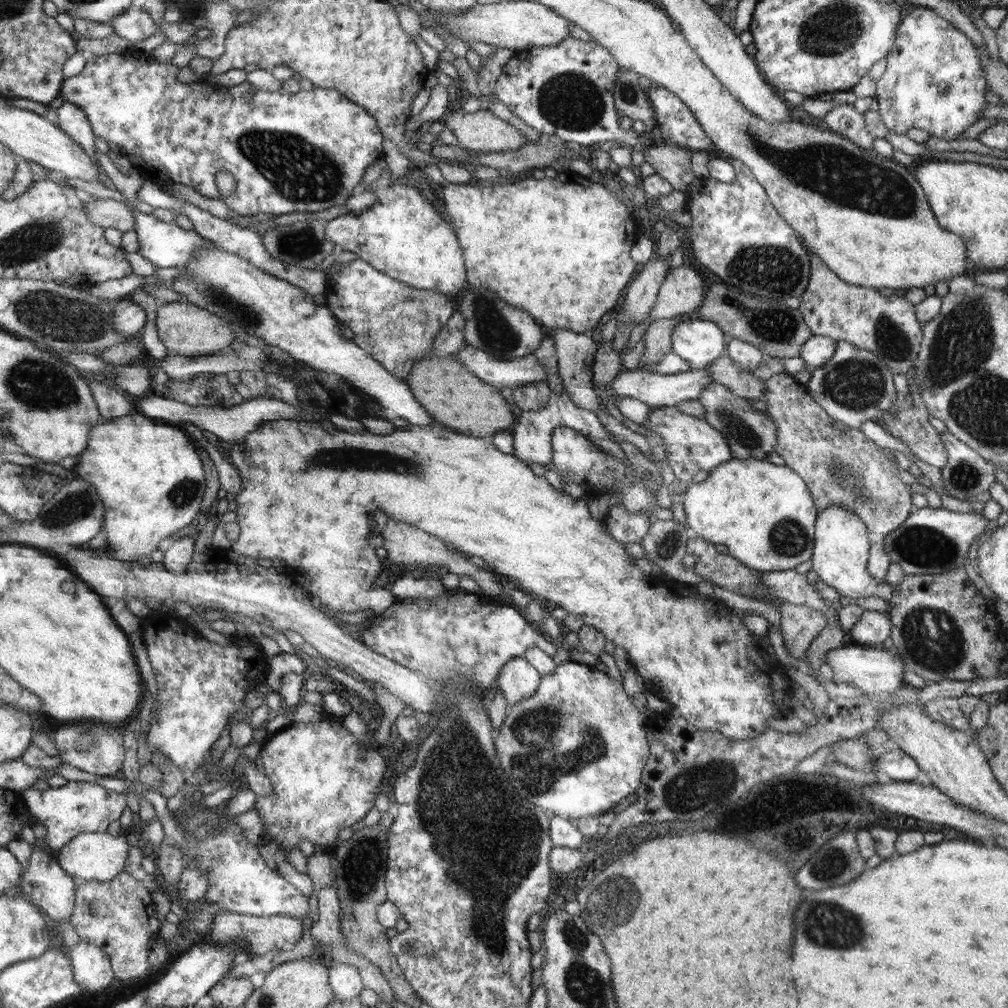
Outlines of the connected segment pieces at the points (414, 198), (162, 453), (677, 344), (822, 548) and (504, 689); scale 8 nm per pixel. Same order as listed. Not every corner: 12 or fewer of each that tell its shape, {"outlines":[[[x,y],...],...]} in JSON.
{"outlines":[[[396,181],[326,240],[420,290],[462,294],[452,226]],[[133,411],[90,430],[76,472],[134,562],[192,524],[190,438]],[[686,319],[669,350],[705,369],[726,356],[731,338],[715,322]],[[842,506],[818,511],[812,560],[846,601],[888,600],[866,572],[868,527]],[[513,658],[498,677],[508,706],[530,698],[542,675],[525,658]]]}

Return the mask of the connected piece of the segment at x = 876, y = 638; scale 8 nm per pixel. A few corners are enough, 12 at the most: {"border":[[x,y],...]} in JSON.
{"border":[[866,610],[850,631],[858,645],[890,638],[886,613]]}

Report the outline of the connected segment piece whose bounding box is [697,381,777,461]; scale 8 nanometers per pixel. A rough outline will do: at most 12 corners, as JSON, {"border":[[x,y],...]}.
{"border":[[715,381],[697,400],[736,458],[766,461],[775,422]]}

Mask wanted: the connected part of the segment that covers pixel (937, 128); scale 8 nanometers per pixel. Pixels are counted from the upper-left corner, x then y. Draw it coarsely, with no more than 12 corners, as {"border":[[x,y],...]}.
{"border":[[933,10],[898,26],[888,133],[958,140],[987,109],[976,45]]}

